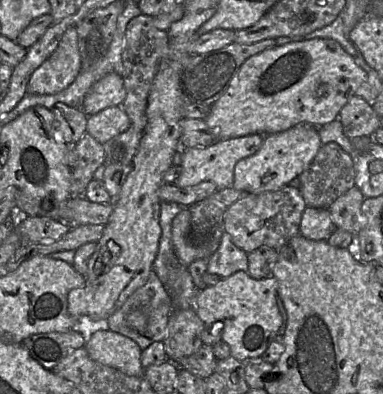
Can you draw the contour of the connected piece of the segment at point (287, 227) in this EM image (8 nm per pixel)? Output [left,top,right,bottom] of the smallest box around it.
[224,185,306,254]

